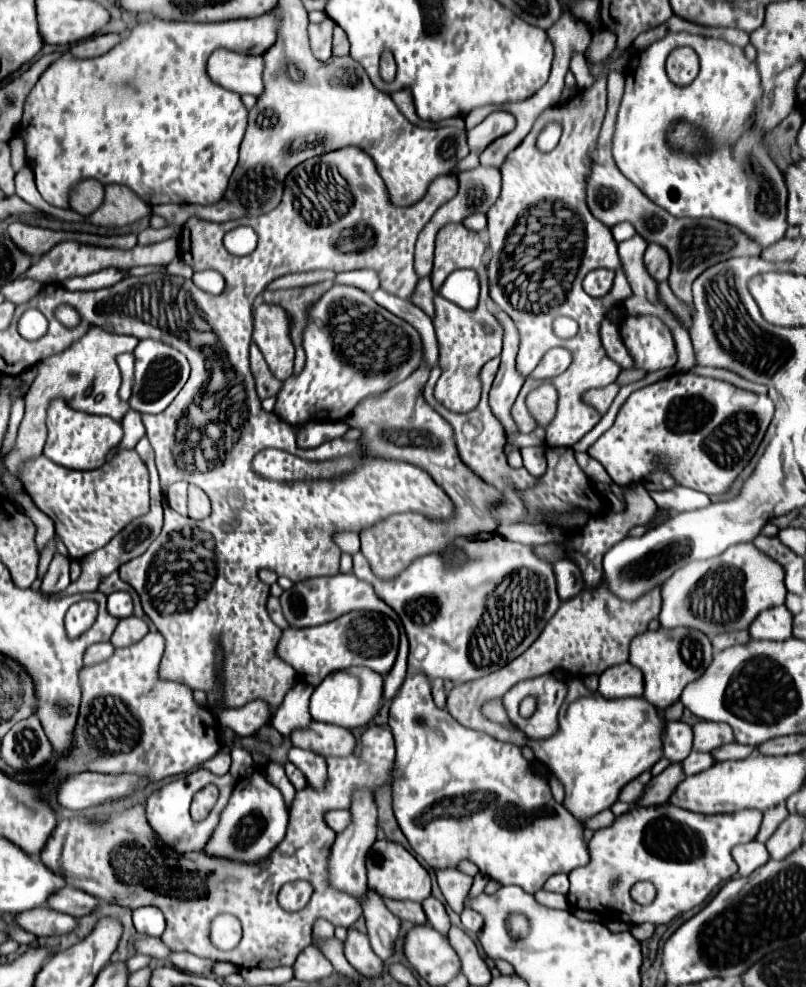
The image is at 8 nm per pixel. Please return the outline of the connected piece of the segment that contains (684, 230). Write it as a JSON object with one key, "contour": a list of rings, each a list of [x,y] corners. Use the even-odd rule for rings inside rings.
{"contour":[[[618,80],[618,84],[612,84],[612,88],[608,90],[608,112],[606,112],[604,126],[598,138],[598,152],[594,154],[592,174],[588,178],[588,208],[594,214],[594,218],[598,218],[608,228],[616,226],[618,222],[630,222],[634,224],[636,232],[644,240],[656,242],[662,248],[666,248],[672,260],[670,278],[668,278],[670,288],[682,302],[692,306],[692,282],[696,280],[698,274],[734,256],[760,256],[760,248],[744,232],[720,220],[714,220],[714,218],[684,218],[682,220],[682,218],[668,214],[664,208],[656,206],[650,198],[646,198],[642,190],[618,170],[612,158],[612,136],[614,136],[614,124],[616,124],[616,114],[618,114],[622,94],[624,94],[624,80]]]}

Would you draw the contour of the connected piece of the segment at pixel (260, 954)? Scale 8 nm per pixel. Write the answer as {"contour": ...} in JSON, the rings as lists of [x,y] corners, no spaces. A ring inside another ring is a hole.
{"contour":[[[372,726],[362,736],[360,756],[330,758],[326,762],[326,790],[314,792],[312,788],[304,788],[302,792],[296,792],[286,838],[258,864],[210,858],[204,852],[178,856],[176,852],[162,848],[162,842],[154,836],[142,806],[116,814],[102,824],[88,818],[62,820],[42,850],[42,864],[62,876],[66,884],[70,882],[70,886],[98,896],[104,902],[122,904],[132,910],[150,904],[158,906],[168,922],[162,942],[170,950],[190,952],[210,960],[226,960],[238,968],[292,966],[296,956],[310,944],[314,918],[326,918],[334,926],[350,928],[362,916],[360,902],[328,882],[328,858],[336,834],[322,820],[322,814],[336,808],[348,808],[352,790],[358,786],[374,790],[384,782],[392,782],[392,732],[382,726]],[[290,880],[308,880],[314,886],[310,904],[298,912],[286,912],[276,902],[280,888]],[[222,912],[234,914],[242,922],[244,932],[240,944],[228,952],[220,952],[210,942],[210,924]]]}

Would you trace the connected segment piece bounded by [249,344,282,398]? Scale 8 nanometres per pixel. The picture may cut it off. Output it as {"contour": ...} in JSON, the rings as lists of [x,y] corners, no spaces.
{"contour":[[[256,344],[250,346],[250,368],[252,368],[252,374],[254,380],[256,380],[256,390],[260,394],[260,398],[270,398],[270,396],[276,396],[276,392],[282,388],[282,382],[276,380],[270,370],[268,370],[268,364],[264,362],[264,356],[262,352],[258,350]]]}

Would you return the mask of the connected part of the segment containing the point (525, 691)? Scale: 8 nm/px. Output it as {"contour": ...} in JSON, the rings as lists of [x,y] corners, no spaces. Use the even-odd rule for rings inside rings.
{"contour":[[[544,674],[544,676],[538,676],[538,678],[528,678],[528,680],[522,680],[518,682],[516,686],[512,686],[504,698],[502,698],[502,704],[506,708],[506,714],[508,718],[516,724],[516,726],[522,726],[524,728],[524,734],[530,736],[532,740],[542,740],[542,738],[550,738],[556,730],[558,730],[558,710],[566,698],[566,692],[568,692],[568,686],[566,682],[562,680],[556,680],[552,674]],[[526,696],[534,696],[536,698],[536,710],[530,718],[522,718],[518,714],[518,706],[520,702],[526,698]]]}

